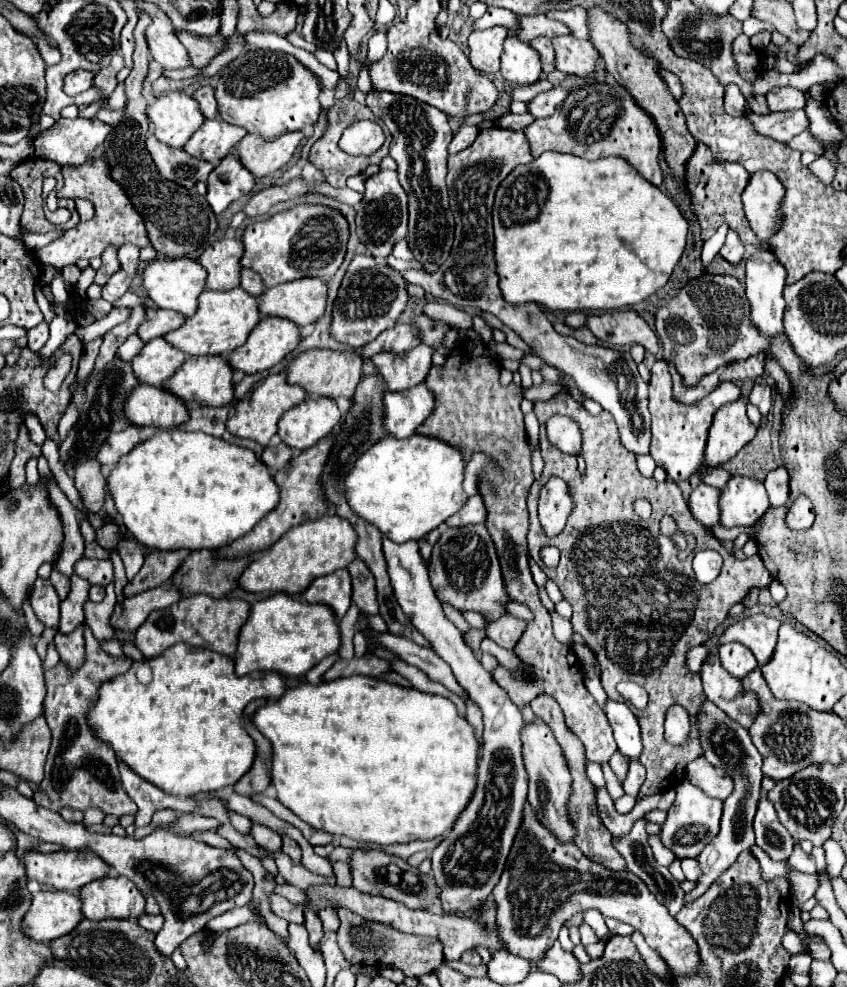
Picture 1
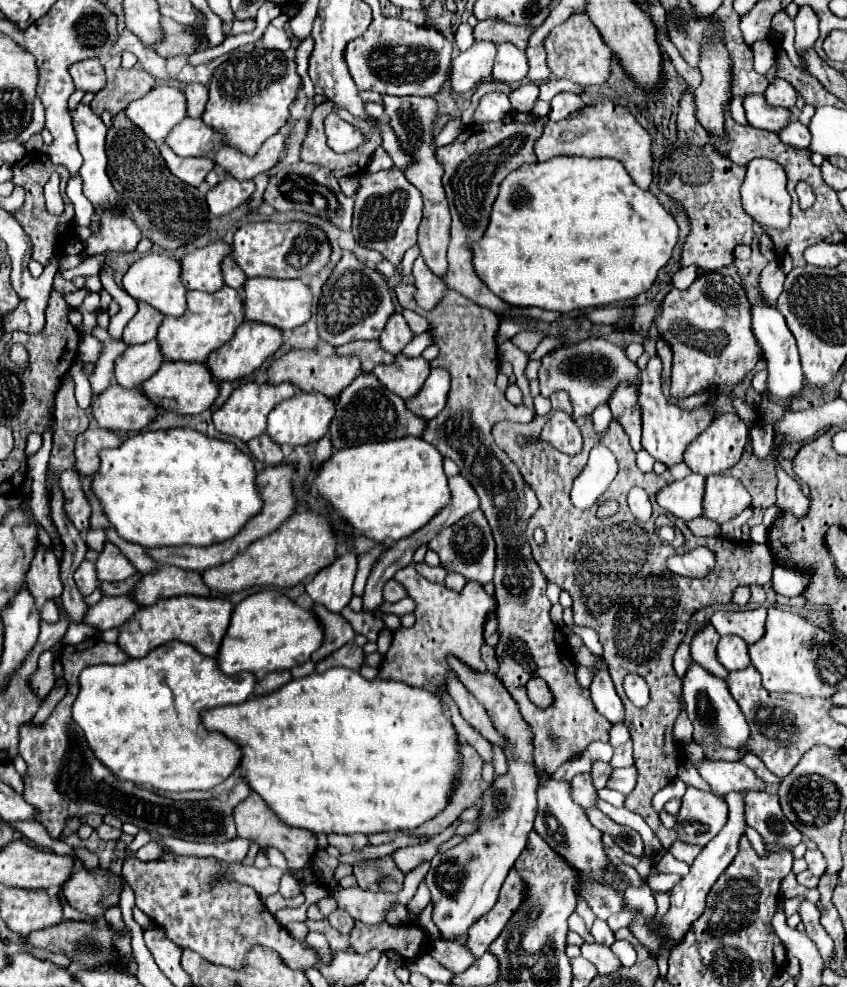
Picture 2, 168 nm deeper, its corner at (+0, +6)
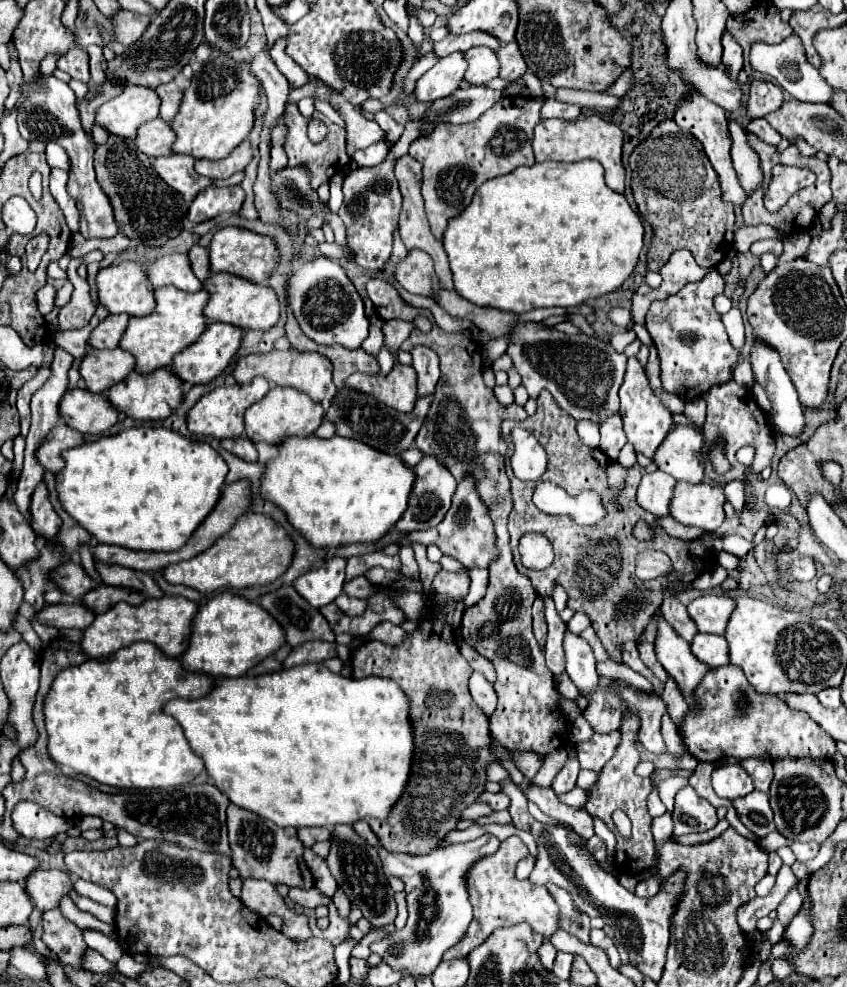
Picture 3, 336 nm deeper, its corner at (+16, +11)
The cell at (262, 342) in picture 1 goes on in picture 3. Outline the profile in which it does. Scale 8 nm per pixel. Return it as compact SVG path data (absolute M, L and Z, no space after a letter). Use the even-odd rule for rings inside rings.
M210 323L204 333L198 337L196 343L192 343L188 349L178 353L172 363L172 371L182 379L190 383L210 383L214 381L234 359L238 353L242 339L244 339L244 329L232 329L232 325L220 325L220 323Z

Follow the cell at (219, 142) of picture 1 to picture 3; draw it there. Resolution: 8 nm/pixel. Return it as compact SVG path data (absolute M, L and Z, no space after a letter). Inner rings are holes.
M158 117L144 123L138 129L136 145L142 153L156 157L156 155L168 155L172 153L172 141L176 141L176 133L172 133L172 125L166 121L160 121Z

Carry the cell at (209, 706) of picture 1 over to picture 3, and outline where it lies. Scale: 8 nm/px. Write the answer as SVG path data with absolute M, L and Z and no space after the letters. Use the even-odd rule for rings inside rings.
M136 643L128 649L104 657L104 661L84 661L64 669L52 683L46 701L46 731L48 731L48 753L62 765L76 773L88 775L98 783L122 787L122 789L144 789L144 787L180 787L190 783L204 771L204 761L192 753L184 731L178 721L162 711L162 707L176 697L200 699L214 689L214 677L200 677L200 673L188 673L182 669L180 659L164 657L156 645Z

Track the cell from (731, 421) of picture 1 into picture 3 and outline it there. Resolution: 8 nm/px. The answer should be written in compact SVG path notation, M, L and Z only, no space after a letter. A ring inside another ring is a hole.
M676 425L668 437L662 441L660 449L654 455L654 461L660 471L670 473L676 481L686 481L686 483L700 483L704 477L704 433L702 427L698 425Z

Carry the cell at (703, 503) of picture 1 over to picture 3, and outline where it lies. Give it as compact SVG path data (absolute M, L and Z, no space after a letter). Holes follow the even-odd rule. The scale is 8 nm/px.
M664 471L646 473L638 485L636 501L646 511L654 513L656 517L670 515L670 501L676 487L676 479Z

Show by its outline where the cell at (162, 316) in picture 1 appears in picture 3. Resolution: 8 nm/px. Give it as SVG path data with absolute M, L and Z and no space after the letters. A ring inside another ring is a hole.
M108 315L90 335L88 343L94 347L94 349L114 349L118 347L120 343L120 337L124 335L124 329L128 327L128 321L130 317L124 317L122 315Z

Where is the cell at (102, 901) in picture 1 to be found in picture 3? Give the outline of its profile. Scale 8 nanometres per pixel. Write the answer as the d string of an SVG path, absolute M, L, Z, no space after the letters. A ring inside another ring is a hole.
M36 869L26 881L26 891L36 909L48 911L56 909L60 899L72 891L74 883L66 871L58 869Z

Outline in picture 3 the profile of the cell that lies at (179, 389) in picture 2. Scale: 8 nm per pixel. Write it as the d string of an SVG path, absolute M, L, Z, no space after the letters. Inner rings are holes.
M156 369L156 373L136 373L132 371L124 381L116 383L108 393L110 403L120 409L124 415L134 419L164 419L170 417L184 399L184 389L180 377L172 369Z

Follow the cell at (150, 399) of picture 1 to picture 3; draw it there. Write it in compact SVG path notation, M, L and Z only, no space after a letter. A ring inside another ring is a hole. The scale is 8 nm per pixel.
M70 389L60 401L60 415L72 429L84 435L96 435L110 429L118 421L120 413L108 405L108 397L102 393L88 393L88 389Z

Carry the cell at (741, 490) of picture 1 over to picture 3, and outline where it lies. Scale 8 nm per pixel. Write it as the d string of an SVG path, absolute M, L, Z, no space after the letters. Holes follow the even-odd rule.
M676 483L670 511L676 521L714 533L724 521L724 503L726 495L718 485Z

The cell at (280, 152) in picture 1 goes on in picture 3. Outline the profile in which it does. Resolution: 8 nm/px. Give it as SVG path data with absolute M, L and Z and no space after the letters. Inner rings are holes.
M242 141L228 157L220 161L196 161L196 171L208 179L226 179L238 171L244 171L252 161L252 143Z

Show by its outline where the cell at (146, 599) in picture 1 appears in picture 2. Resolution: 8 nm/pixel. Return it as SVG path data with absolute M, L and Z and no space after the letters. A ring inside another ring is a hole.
M128 596L102 598L96 606L88 608L82 622L104 632L110 628L120 628L134 612L136 612L136 606L132 606L132 602L128 602Z

